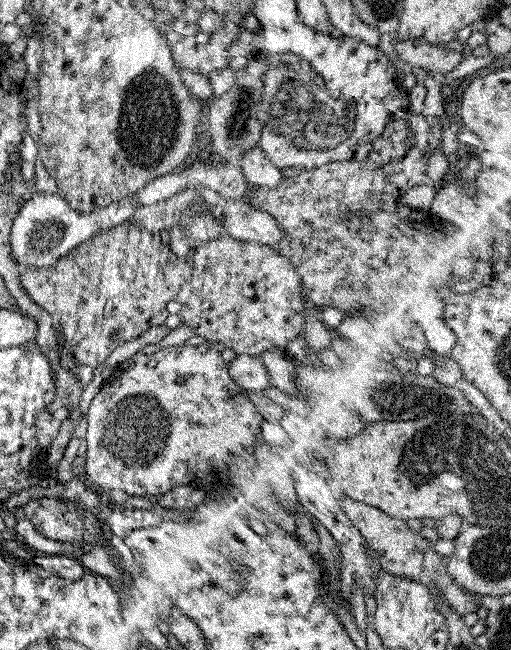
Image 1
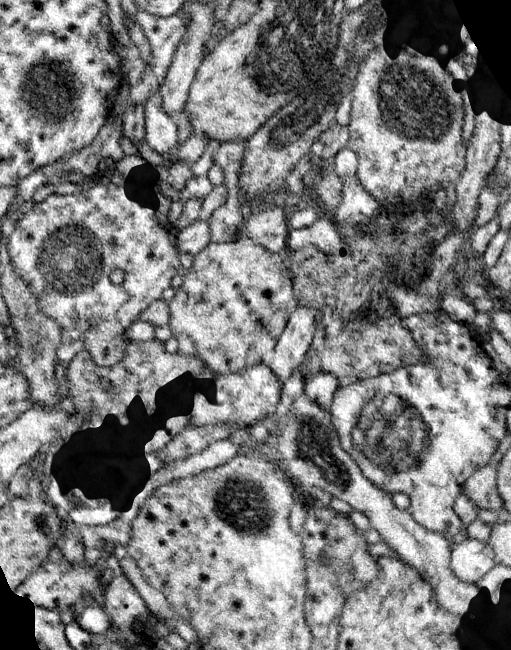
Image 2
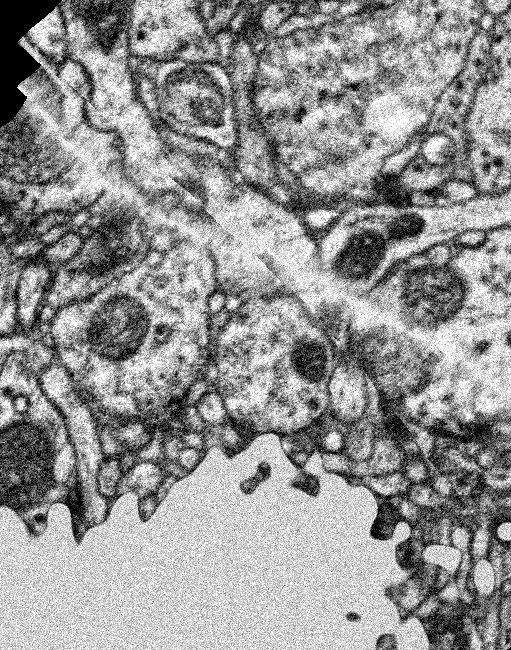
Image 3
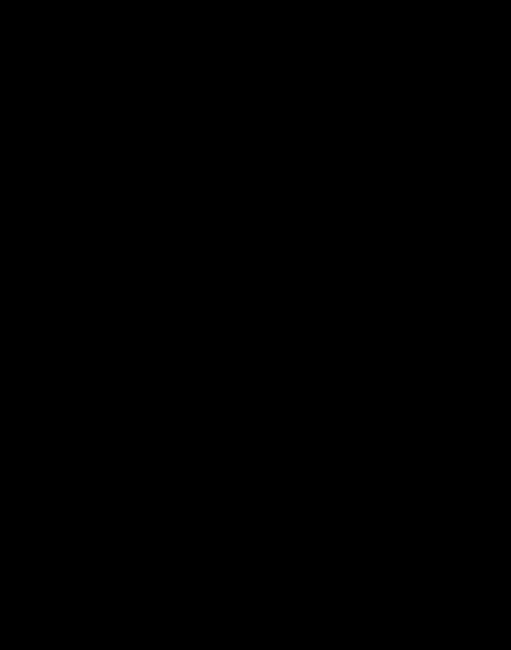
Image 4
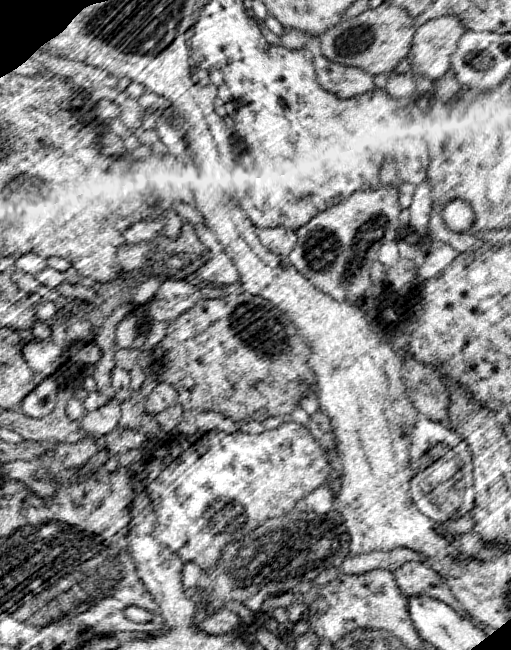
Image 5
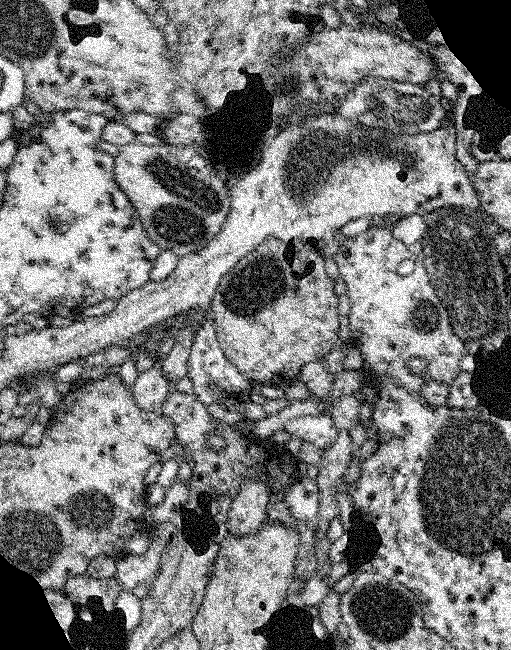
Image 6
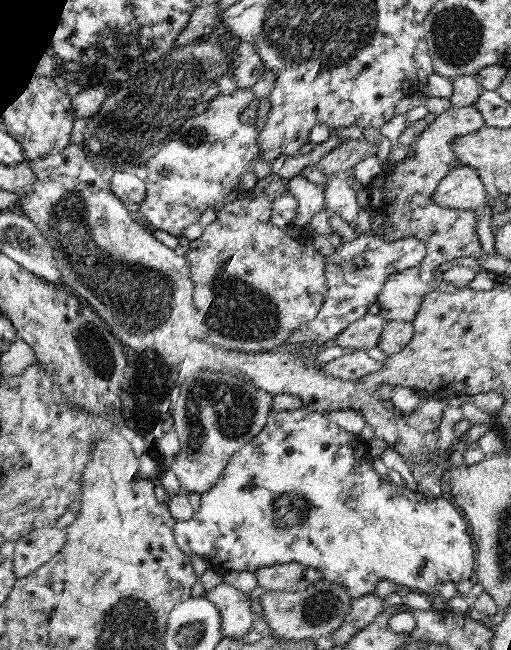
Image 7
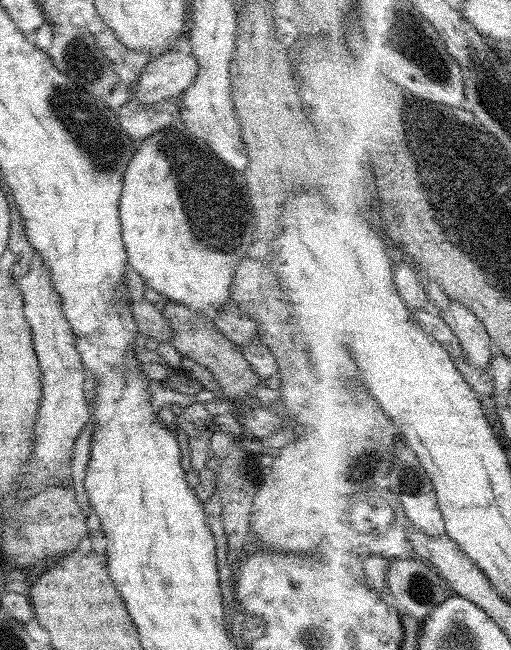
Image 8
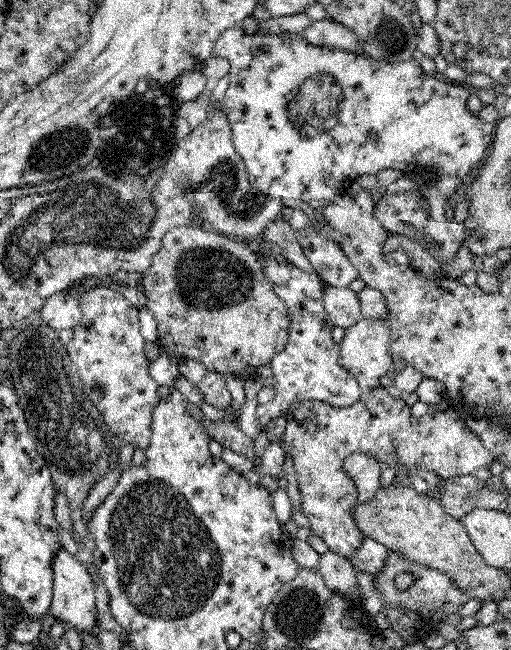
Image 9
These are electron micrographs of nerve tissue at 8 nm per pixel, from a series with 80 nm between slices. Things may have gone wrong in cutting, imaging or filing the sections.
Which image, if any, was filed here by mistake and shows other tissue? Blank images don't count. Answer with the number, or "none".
8

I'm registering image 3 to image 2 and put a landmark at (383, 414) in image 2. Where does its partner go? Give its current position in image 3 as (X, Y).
(416, 306)

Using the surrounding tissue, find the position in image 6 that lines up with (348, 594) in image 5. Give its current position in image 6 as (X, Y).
(506, 203)

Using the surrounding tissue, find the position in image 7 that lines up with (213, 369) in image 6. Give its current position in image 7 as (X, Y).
(344, 301)

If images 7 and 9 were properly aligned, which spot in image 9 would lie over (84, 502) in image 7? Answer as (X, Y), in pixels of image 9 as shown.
(115, 5)

